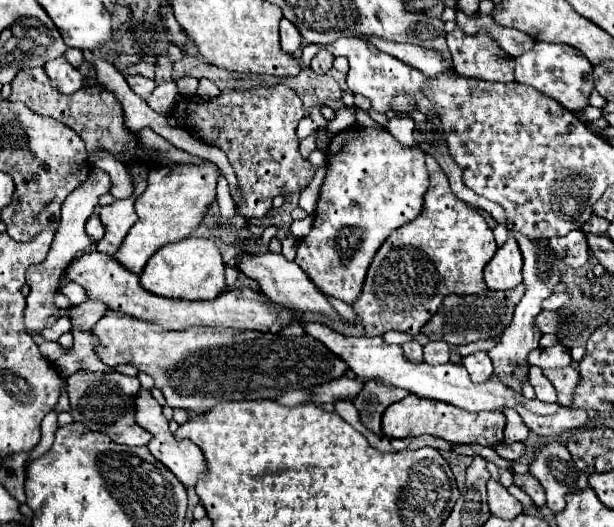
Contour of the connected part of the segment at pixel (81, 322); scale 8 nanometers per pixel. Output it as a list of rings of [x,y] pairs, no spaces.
[[[85,301],[81,305],[73,305],[67,311],[67,317],[71,319],[71,329],[89,331],[107,311],[107,305],[101,301]]]

